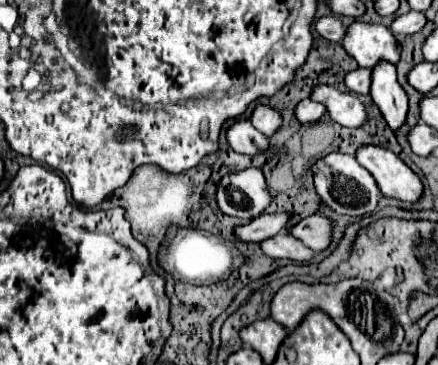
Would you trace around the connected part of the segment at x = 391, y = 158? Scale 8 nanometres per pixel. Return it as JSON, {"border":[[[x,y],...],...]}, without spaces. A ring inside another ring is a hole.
{"border":[[[360,145],[360,149],[356,149],[356,159],[372,173],[384,195],[410,203],[422,195],[422,181],[418,175],[390,149],[380,145]]]}

